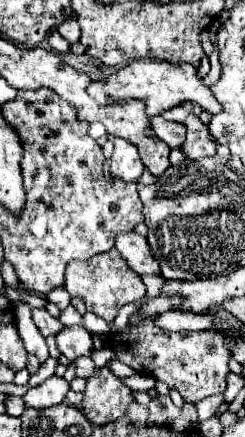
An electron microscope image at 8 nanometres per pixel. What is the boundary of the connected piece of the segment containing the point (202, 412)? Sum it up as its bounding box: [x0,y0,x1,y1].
[196,394,224,421]

